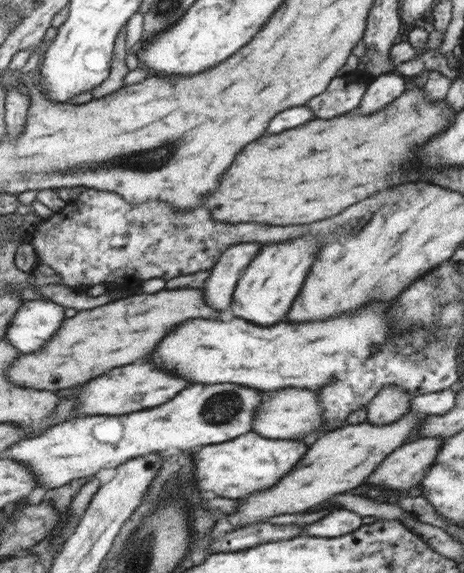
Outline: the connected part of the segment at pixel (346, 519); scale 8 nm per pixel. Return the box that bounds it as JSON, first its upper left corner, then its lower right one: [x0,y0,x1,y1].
[305,510,361,538]

